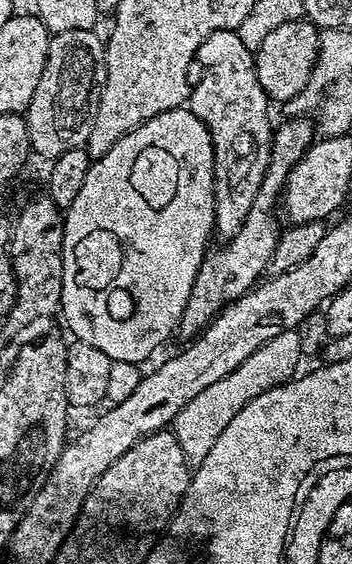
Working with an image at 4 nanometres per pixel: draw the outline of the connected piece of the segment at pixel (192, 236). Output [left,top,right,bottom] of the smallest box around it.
[61,108,214,363]

